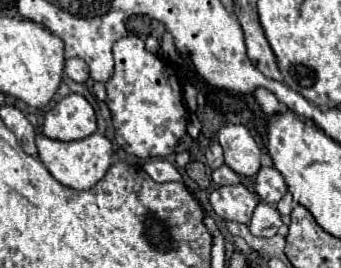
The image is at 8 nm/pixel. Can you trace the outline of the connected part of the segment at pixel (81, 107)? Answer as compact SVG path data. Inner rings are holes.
M76 93L58 101L46 115L42 133L56 141L78 141L96 131L96 115L92 105Z

